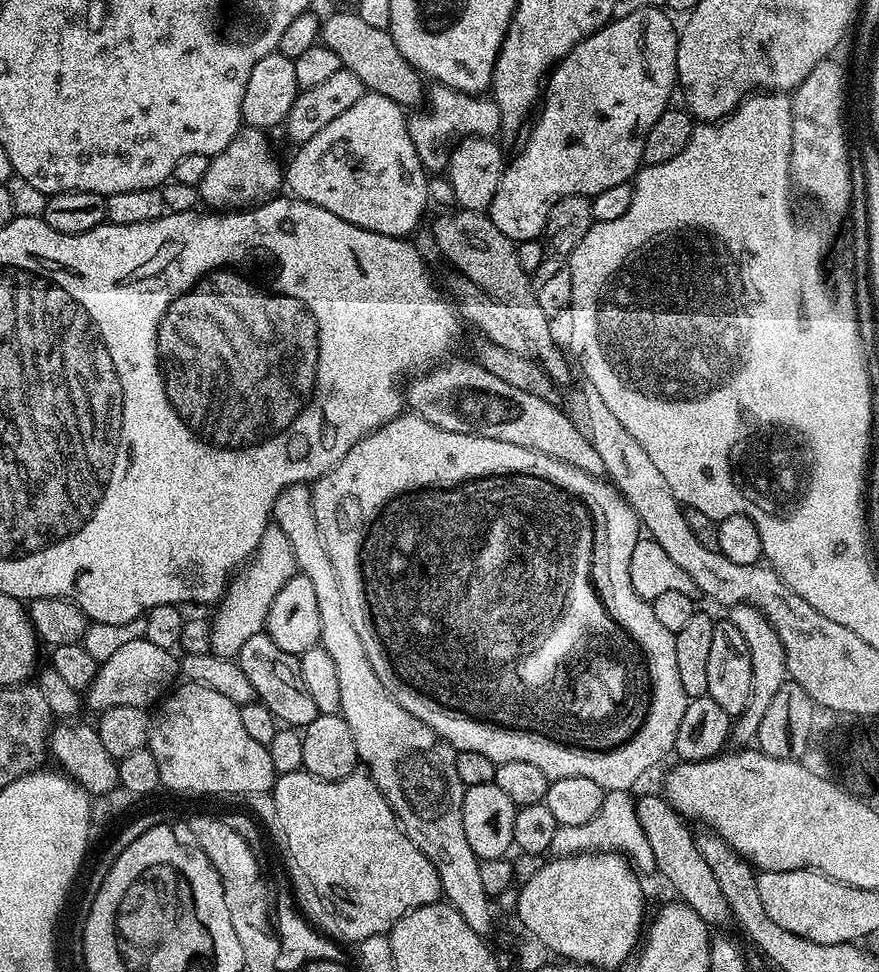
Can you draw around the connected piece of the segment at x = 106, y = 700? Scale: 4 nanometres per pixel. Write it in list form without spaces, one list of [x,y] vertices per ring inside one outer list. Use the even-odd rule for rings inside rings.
[[[143,636],[132,637],[121,649],[114,650],[113,656],[101,661],[97,667],[96,676],[92,679],[91,686],[85,691],[84,700],[94,709],[94,712],[101,712],[118,706],[134,706],[135,708],[147,709],[150,704],[155,705],[175,683],[175,676],[179,675],[179,659],[169,649],[155,646]]]

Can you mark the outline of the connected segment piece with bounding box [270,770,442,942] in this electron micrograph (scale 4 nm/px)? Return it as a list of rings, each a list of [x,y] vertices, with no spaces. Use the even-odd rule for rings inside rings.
[[[303,770],[279,774],[270,799],[297,870],[340,911],[345,920],[340,932],[346,939],[359,942],[371,936],[383,936],[391,932],[407,912],[441,899],[438,870],[434,870],[430,858],[404,835],[382,790],[378,790],[372,777],[363,771],[352,772],[341,780],[319,780]]]

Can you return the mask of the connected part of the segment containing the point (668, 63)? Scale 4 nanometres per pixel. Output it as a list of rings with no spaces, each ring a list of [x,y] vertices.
[[[646,8],[640,9],[636,13],[629,14],[620,19],[613,19],[606,27],[595,32],[593,36],[588,36],[585,40],[579,40],[578,43],[560,59],[559,64],[553,67],[550,75],[547,77],[546,87],[542,92],[542,103],[539,105],[538,115],[535,117],[535,120],[537,119],[536,125],[534,125],[534,120],[531,127],[527,129],[527,132],[529,131],[528,141],[525,142],[524,149],[522,149],[513,160],[511,157],[511,159],[505,163],[504,173],[498,182],[498,190],[494,190],[494,198],[490,202],[490,206],[486,213],[494,222],[494,226],[498,226],[498,230],[502,230],[502,234],[506,234],[506,238],[521,242],[543,237],[546,218],[550,214],[554,202],[558,202],[567,196],[586,196],[591,198],[598,194],[602,194],[602,190],[610,190],[610,186],[627,184],[635,177],[644,159],[646,134],[650,130],[650,126],[654,126],[654,122],[658,122],[660,115],[670,107],[671,100],[668,99],[672,96],[672,88],[674,92],[678,84],[676,78],[678,28],[677,25],[672,25],[672,20],[667,15],[672,17],[667,11],[661,10],[660,8]]]

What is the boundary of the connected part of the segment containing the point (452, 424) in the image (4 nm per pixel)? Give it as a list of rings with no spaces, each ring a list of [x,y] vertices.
[[[452,359],[421,371],[412,378],[417,380],[407,381],[406,404],[415,415],[442,430],[514,442],[514,446],[538,450],[538,454],[569,463],[595,478],[604,476],[604,463],[598,458],[598,450],[594,450],[587,431],[561,407],[543,401],[527,387],[519,388],[503,380],[498,373],[472,360]]]

